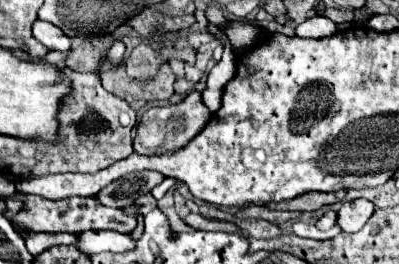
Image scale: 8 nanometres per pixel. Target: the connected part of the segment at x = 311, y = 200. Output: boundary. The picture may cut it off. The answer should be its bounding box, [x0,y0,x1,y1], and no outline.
[267,192,337,212]

